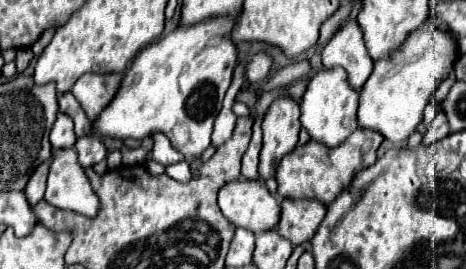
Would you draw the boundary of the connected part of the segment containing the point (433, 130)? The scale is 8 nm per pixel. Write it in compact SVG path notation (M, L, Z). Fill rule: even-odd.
M438 112L436 118L428 124L428 130L426 130L424 138L422 138L422 144L432 144L432 142L436 142L436 140L440 140L440 138L444 138L448 134L450 134L448 120L446 120L444 112Z

